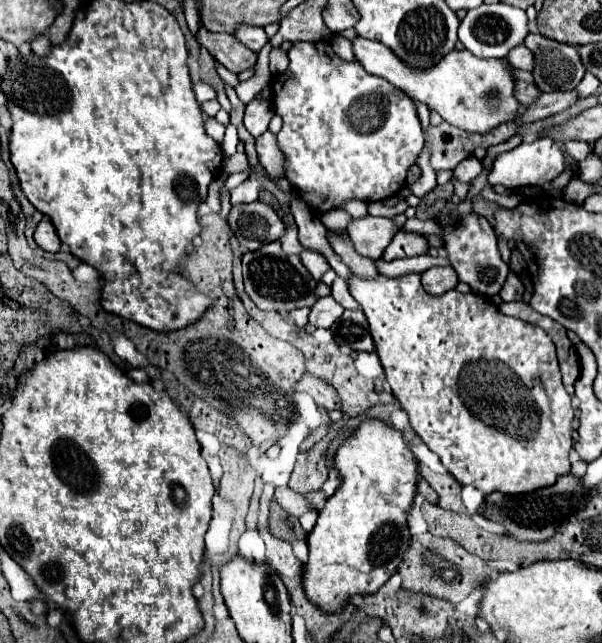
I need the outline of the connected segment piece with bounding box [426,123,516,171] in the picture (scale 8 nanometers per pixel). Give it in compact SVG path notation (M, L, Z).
M442 123L438 127L430 127L426 131L426 137L432 143L432 157L430 163L434 171L440 169L454 169L462 159L470 157L476 147L488 149L492 145L498 145L512 137L516 133L516 123L506 123L500 127L500 131L490 131L488 135L476 135L460 131L458 127L452 127L448 123Z

